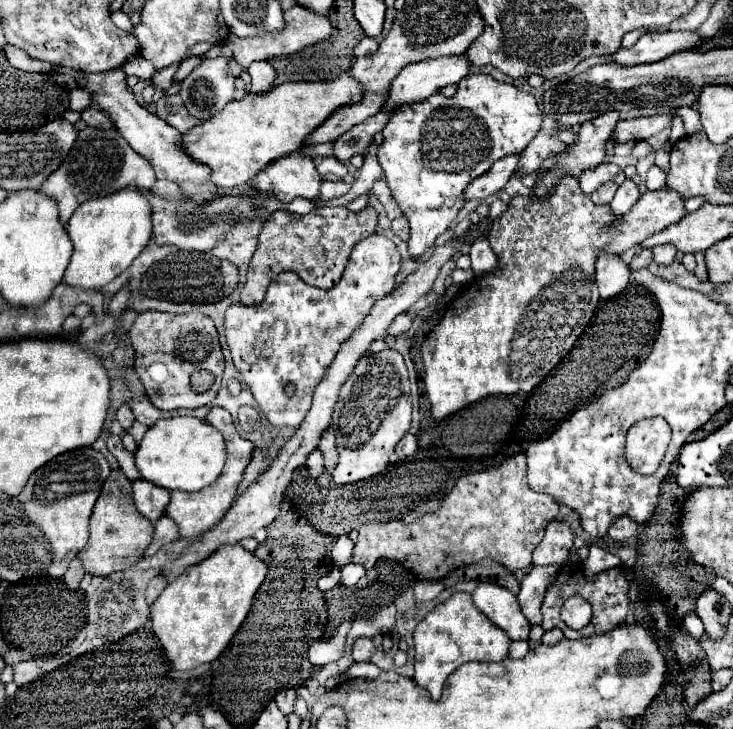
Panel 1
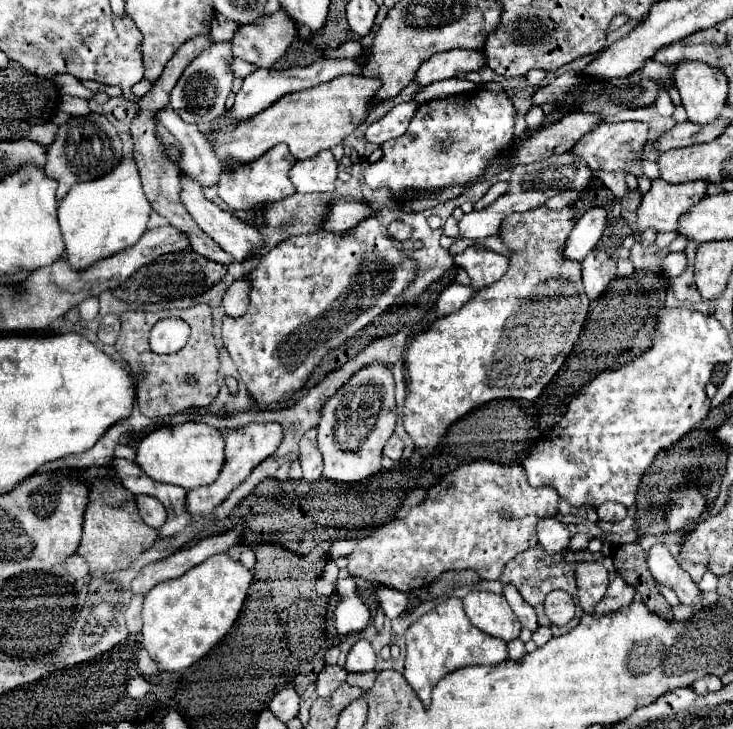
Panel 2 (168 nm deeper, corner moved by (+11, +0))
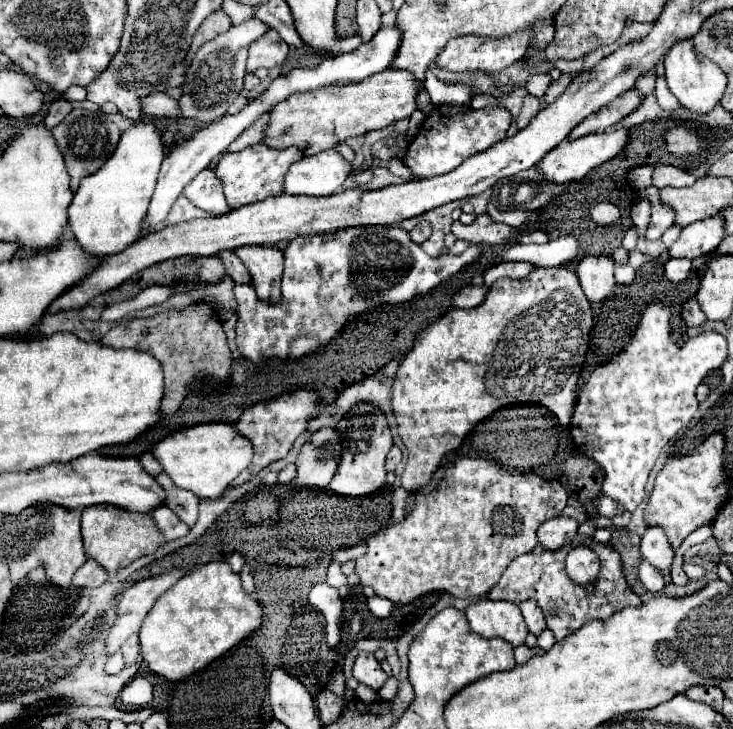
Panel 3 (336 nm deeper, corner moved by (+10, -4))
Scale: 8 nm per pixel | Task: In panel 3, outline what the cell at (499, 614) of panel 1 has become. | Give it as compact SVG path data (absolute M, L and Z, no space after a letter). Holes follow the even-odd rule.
M480 598L466 608L466 618L470 628L484 638L502 638L512 646L524 644L528 636L526 622L518 604L512 602L494 602L488 598Z

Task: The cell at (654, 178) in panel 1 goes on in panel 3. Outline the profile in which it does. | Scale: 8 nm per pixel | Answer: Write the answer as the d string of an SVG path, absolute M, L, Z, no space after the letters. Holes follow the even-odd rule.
M640 200L638 204L632 206L632 222L638 230L638 238L646 236L646 226L650 220L650 202L648 200Z

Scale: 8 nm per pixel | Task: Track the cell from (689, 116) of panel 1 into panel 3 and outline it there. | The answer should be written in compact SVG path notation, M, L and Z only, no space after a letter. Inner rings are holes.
M644 72L644 74L640 74L638 80L636 80L636 88L638 88L642 94L648 96L648 94L654 92L654 80L656 80L654 72Z

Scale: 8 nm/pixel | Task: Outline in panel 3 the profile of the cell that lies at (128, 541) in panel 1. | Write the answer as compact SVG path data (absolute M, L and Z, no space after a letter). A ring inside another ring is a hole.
M104 504L84 508L82 538L84 538L86 556L102 564L108 574L116 574L136 558L156 552L166 542L164 534L158 532L150 514L134 514L134 512L128 512L116 506L104 506Z

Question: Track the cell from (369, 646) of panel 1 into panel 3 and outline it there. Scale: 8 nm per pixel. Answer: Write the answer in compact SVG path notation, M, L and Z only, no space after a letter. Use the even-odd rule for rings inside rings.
M362 652L354 664L354 678L358 678L358 682L362 682L362 684L366 684L378 692L384 686L388 676L380 668L380 662L374 658L374 654Z

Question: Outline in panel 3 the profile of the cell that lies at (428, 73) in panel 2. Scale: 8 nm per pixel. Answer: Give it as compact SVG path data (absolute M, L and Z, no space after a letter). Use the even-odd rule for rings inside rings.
M552 20L538 22L538 26L530 26L530 30L524 30L522 34L512 34L510 38L474 38L474 36L454 38L454 42L448 42L442 54L438 56L438 64L444 70L452 72L486 72L486 74L500 72L512 66L514 62L522 60L526 56L526 50L530 50L530 46L546 46L550 38L554 38Z

